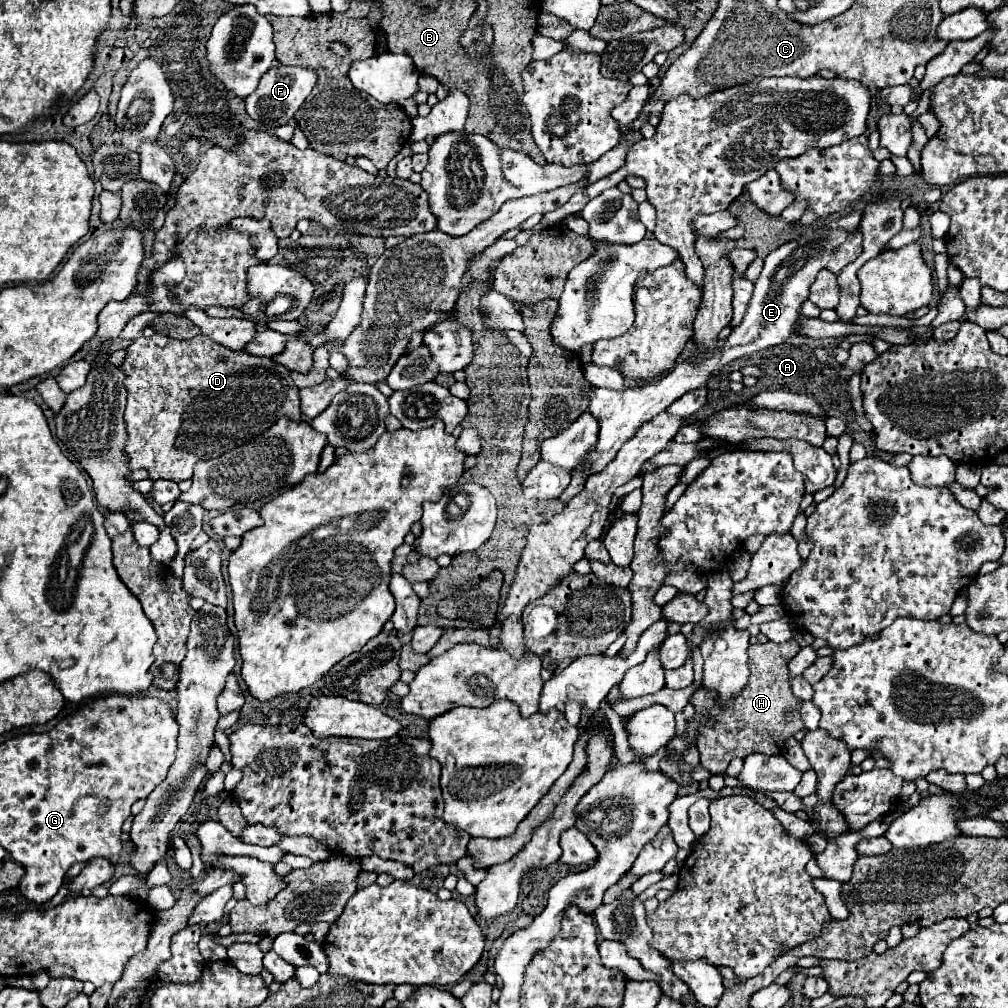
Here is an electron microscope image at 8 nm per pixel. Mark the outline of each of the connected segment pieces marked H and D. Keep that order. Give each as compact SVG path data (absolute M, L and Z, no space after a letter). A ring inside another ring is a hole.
M788 640L788 642L782 642L782 644L776 644L776 642L766 642L766 644L752 644L748 648L750 652L750 678L748 678L748 684L742 688L740 694L736 694L736 698L730 702L728 710L724 710L724 706L720 706L716 702L716 692L712 690L694 690L692 696L690 696L690 704L696 708L698 714L702 714L704 718L710 718L714 720L712 726L700 726L700 734L696 738L696 746L698 746L698 752L700 752L700 764L710 772L710 774L722 774L730 760L732 758L746 758L750 754L780 754L782 748L784 748L784 742L788 738L792 738L796 732L804 730L804 722L800 718L800 706L802 702L792 694L790 690L790 680L788 680L788 662L800 652L800 644L796 640ZM792 712L794 716L788 718L786 714Z
M158 334L150 338L140 336L128 346L126 360L120 368L126 374L124 384L128 390L128 404L124 410L128 442L124 446L124 458L128 466L144 468L150 480L188 480L192 478L192 468L198 460L210 460L242 446L268 430L282 414L292 420L302 420L298 386L284 366L272 358L252 356L246 350L232 352L204 334L190 340L174 340Z

